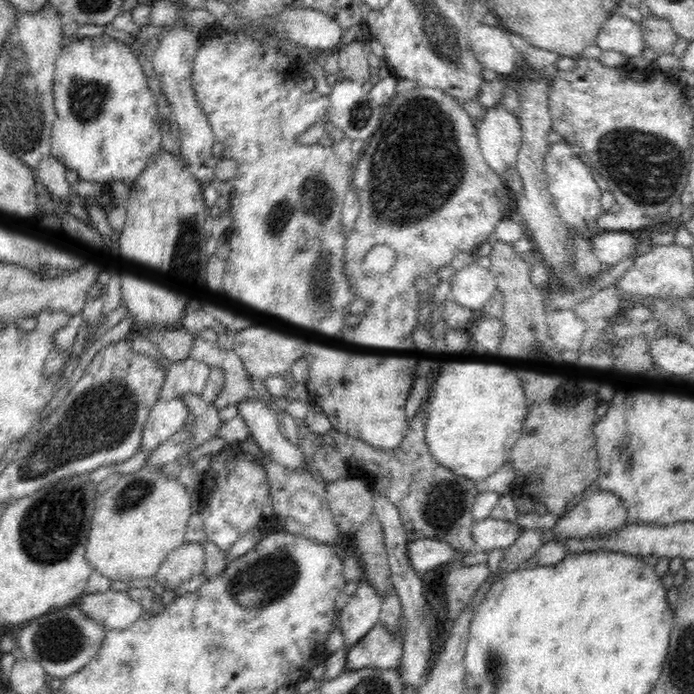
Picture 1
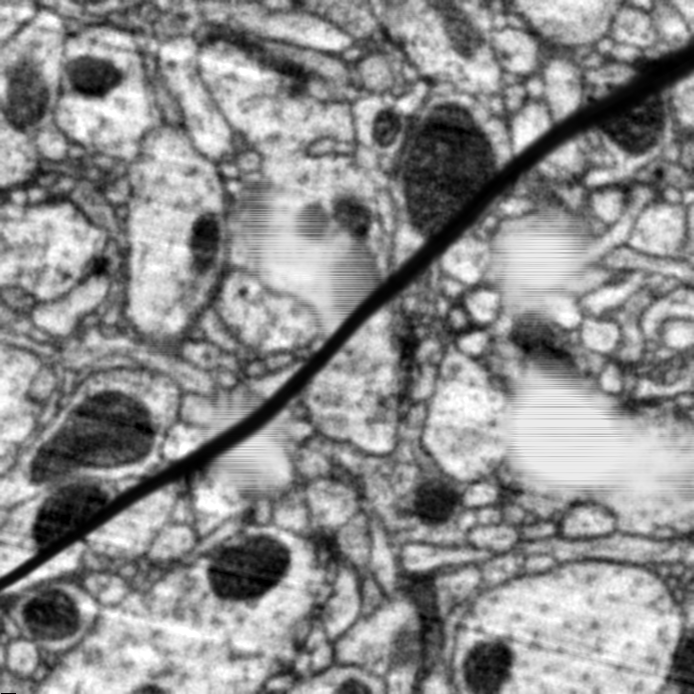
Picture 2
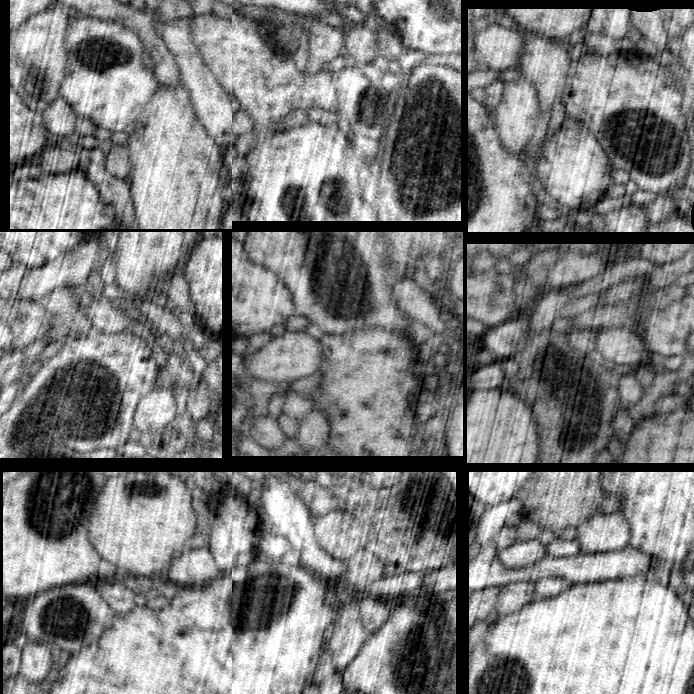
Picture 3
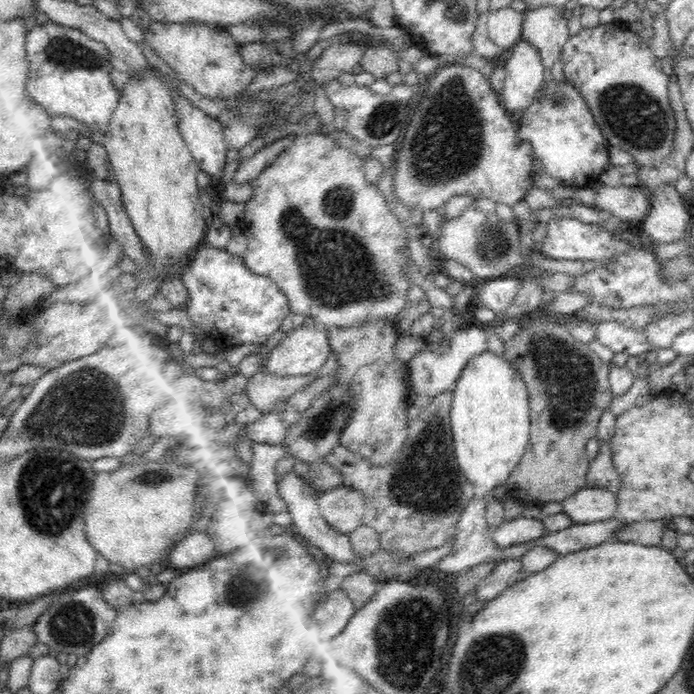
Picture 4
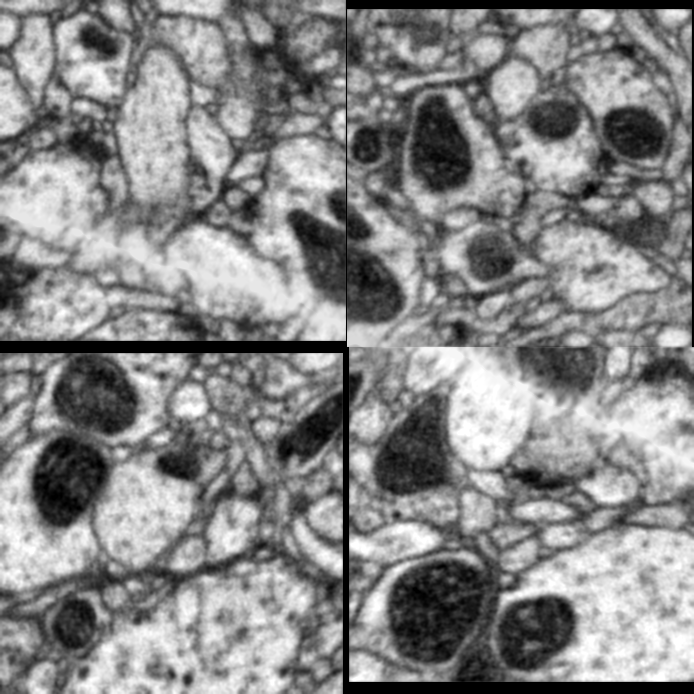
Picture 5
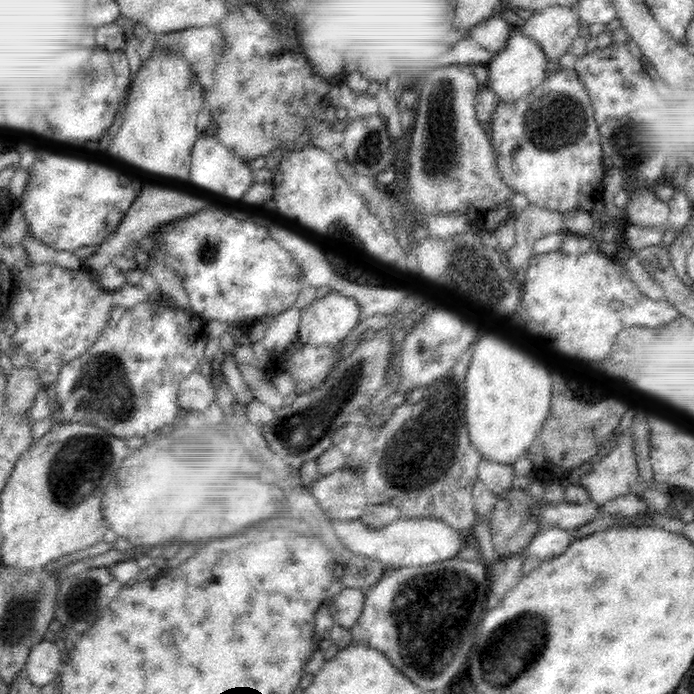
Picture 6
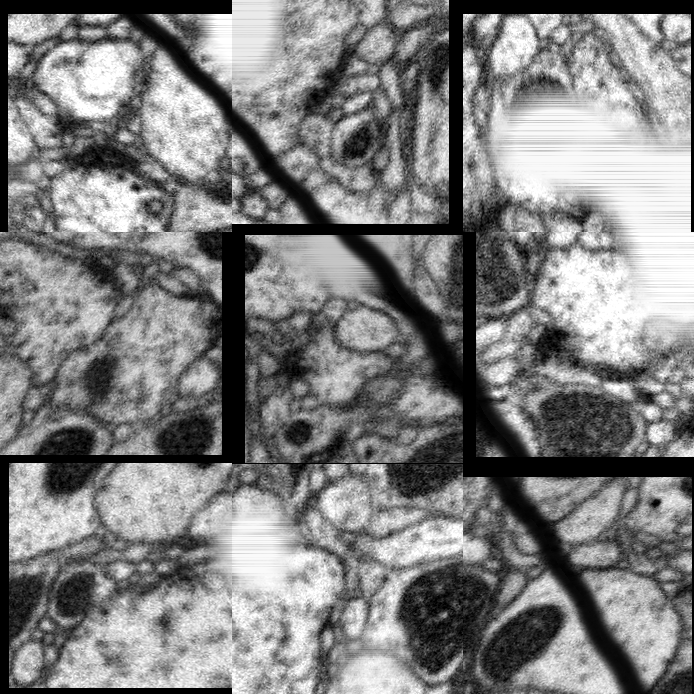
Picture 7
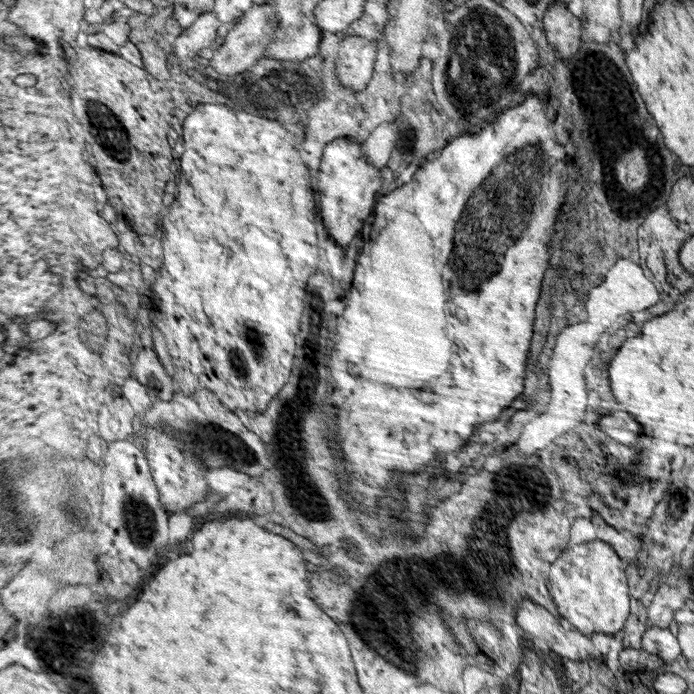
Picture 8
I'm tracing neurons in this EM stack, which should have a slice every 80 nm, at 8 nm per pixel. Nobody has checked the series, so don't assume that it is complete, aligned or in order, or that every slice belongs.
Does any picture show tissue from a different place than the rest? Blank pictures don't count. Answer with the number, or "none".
8

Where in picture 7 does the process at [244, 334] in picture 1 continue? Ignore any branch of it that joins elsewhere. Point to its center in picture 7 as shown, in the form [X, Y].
[363, 330]

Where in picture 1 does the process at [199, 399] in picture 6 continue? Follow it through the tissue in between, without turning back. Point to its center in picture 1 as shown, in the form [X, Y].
[166, 419]

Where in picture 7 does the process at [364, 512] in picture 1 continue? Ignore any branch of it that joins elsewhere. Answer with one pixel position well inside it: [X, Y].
[348, 501]

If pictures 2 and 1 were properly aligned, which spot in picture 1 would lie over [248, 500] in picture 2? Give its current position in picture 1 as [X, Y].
[267, 505]

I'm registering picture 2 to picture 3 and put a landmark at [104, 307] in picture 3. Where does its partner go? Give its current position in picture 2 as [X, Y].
[126, 335]

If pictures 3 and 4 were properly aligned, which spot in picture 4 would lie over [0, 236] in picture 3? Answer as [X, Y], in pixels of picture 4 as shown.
[17, 259]

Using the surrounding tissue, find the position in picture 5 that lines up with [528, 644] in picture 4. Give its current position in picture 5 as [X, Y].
[568, 618]

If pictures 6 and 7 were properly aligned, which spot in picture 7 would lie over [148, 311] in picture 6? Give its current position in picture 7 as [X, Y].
[159, 305]

